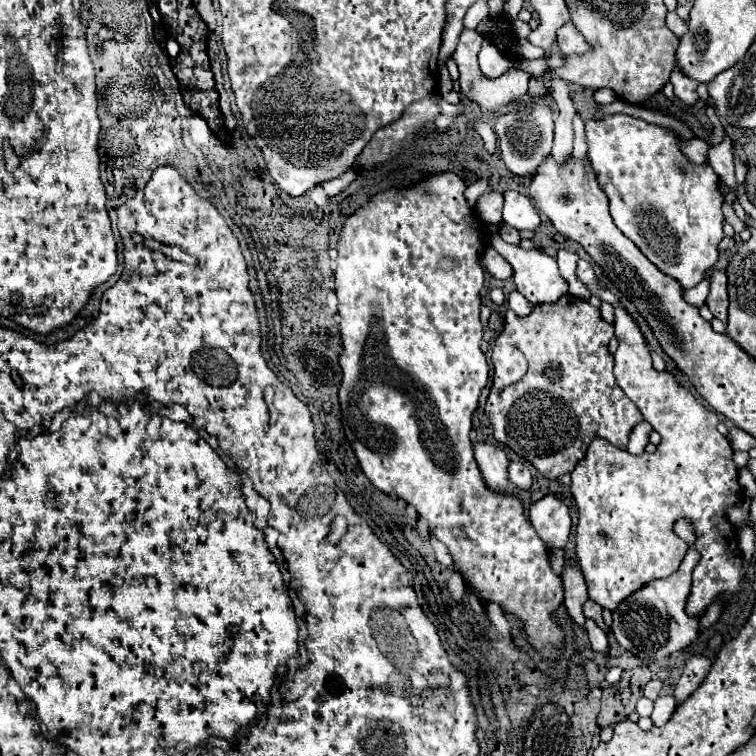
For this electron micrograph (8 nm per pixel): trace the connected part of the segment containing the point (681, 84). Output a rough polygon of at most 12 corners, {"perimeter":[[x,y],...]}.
{"perimeter":[[674,65],[670,81],[678,99],[694,105],[698,81]]}

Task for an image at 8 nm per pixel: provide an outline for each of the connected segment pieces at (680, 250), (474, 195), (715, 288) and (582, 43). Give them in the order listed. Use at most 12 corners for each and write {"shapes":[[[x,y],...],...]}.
{"shapes":[[[584,123],[616,227],[690,289],[718,259],[724,195],[680,135]],[[484,177],[476,179],[464,191],[470,205],[478,201],[486,189],[488,181]],[[710,273],[706,299],[712,315],[728,321],[726,273]],[[566,23],[558,31],[558,49],[564,55],[588,53],[592,45]]]}

